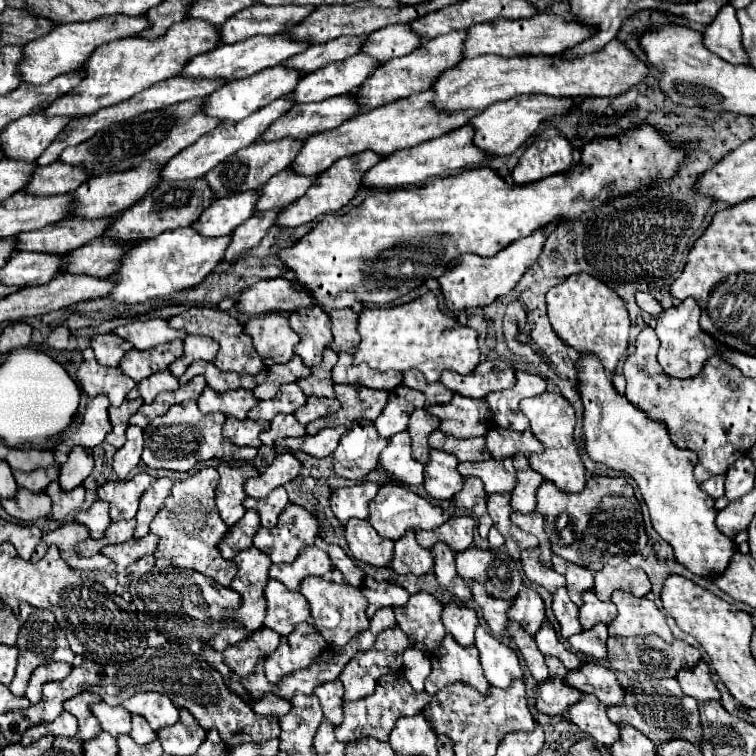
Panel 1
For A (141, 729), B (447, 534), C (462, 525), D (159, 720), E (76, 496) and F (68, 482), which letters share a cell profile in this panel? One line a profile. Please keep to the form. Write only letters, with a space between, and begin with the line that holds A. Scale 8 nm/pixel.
A
B C
D
E
F

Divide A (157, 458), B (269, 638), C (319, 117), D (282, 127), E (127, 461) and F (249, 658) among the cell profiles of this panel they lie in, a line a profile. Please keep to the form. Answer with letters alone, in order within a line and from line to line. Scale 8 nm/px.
A
B F
C D
E

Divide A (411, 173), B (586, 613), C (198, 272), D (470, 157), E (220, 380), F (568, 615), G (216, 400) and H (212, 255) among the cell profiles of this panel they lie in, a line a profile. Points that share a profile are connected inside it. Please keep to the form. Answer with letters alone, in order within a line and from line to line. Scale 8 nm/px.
A D
B
C H
E
F
G

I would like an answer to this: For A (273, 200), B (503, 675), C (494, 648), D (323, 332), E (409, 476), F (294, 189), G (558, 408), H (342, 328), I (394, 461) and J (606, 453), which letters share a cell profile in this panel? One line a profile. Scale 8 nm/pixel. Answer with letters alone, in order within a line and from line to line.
A F
B C
D
E I
G
H
J

